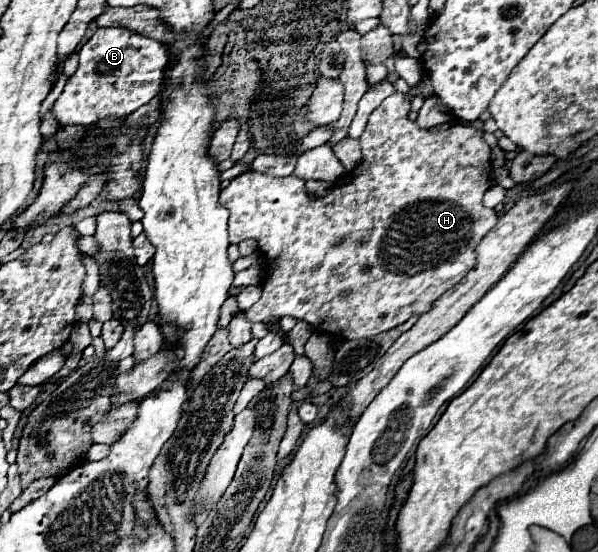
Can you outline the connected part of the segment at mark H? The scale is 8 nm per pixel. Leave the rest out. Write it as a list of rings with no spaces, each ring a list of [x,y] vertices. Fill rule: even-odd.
[[[393,93],[391,97],[387,97],[369,117],[369,123],[365,127],[365,131],[361,133],[359,141],[363,147],[363,155],[365,159],[347,175],[345,181],[335,183],[329,193],[325,197],[313,197],[307,193],[305,189],[305,181],[299,179],[297,175],[287,175],[287,177],[271,177],[271,175],[263,175],[263,173],[255,173],[249,171],[245,175],[239,175],[237,179],[233,179],[223,191],[221,191],[221,205],[225,205],[231,213],[229,217],[229,241],[231,243],[241,243],[245,239],[255,239],[259,243],[259,251],[265,253],[266,261],[273,261],[269,265],[269,271],[261,283],[261,299],[243,311],[243,315],[251,321],[251,323],[259,323],[259,321],[267,321],[271,317],[295,317],[301,321],[307,321],[313,327],[319,327],[325,321],[329,321],[329,325],[335,325],[337,331],[341,333],[343,339],[365,339],[365,337],[375,337],[379,333],[385,333],[401,323],[405,323],[411,315],[423,315],[427,313],[433,303],[453,285],[457,285],[467,271],[475,265],[475,249],[479,245],[479,241],[497,225],[497,211],[495,209],[487,209],[483,205],[483,195],[485,191],[493,185],[491,181],[491,147],[483,141],[481,131],[477,131],[471,125],[453,125],[449,129],[441,129],[441,131],[427,131],[417,127],[415,121],[409,121],[409,111],[411,111],[411,95],[405,93]]]

